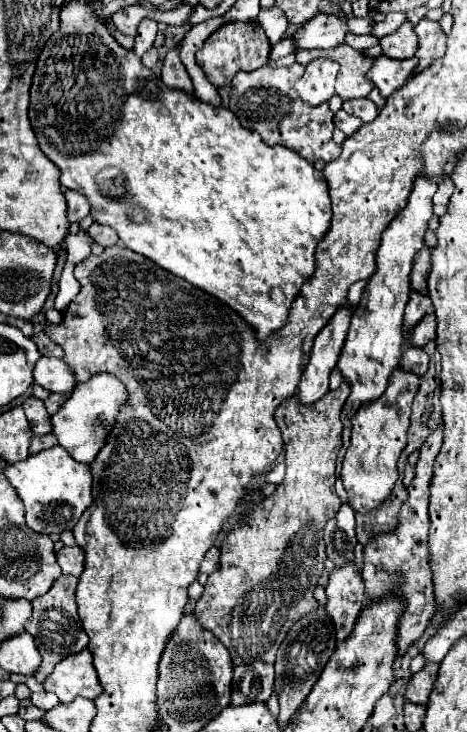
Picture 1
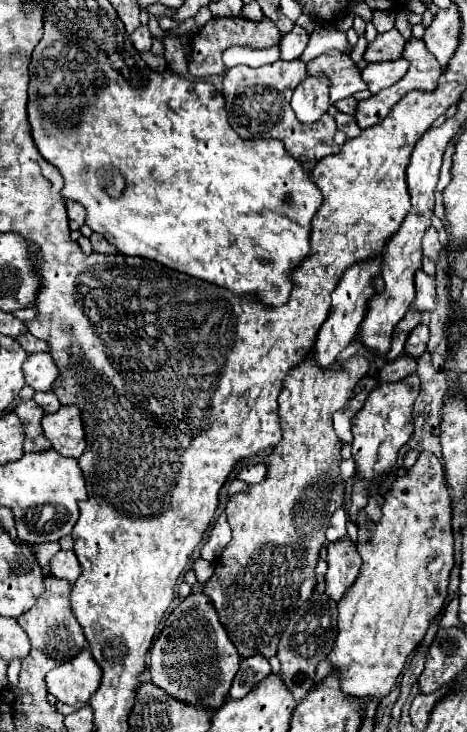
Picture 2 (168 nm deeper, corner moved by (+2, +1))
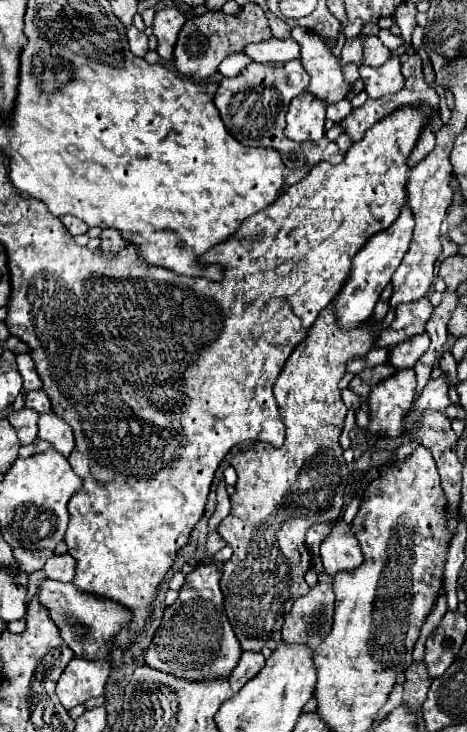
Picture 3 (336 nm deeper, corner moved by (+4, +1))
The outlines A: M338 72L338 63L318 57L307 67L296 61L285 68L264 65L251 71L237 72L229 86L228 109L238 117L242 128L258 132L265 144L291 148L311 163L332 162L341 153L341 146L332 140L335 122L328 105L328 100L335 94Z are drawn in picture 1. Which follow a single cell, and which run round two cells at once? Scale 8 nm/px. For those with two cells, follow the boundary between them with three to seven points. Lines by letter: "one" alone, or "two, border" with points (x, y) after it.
A: two, border (305, 67), (304, 72), (294, 83), (296, 94), (307, 105), (327, 103)

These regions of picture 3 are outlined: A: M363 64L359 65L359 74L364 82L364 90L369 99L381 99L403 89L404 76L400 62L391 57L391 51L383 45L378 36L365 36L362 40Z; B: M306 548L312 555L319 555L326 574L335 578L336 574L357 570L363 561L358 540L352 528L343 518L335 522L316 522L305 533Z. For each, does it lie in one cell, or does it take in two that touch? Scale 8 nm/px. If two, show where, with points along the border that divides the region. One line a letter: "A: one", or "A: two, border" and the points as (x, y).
A: two, border (391, 57), (379, 66), (363, 64)
B: two, border (332, 523), (319, 545), (319, 554)

